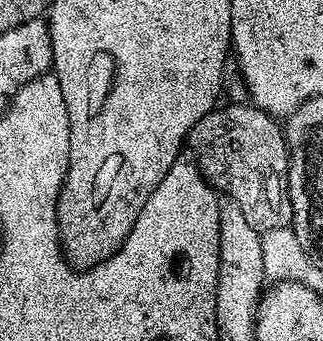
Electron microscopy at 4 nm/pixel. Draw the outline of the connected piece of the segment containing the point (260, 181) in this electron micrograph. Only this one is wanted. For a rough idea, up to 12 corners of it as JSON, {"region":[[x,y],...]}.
{"region":[[252,102],[191,129],[191,159],[258,233],[289,227],[282,124]]}

